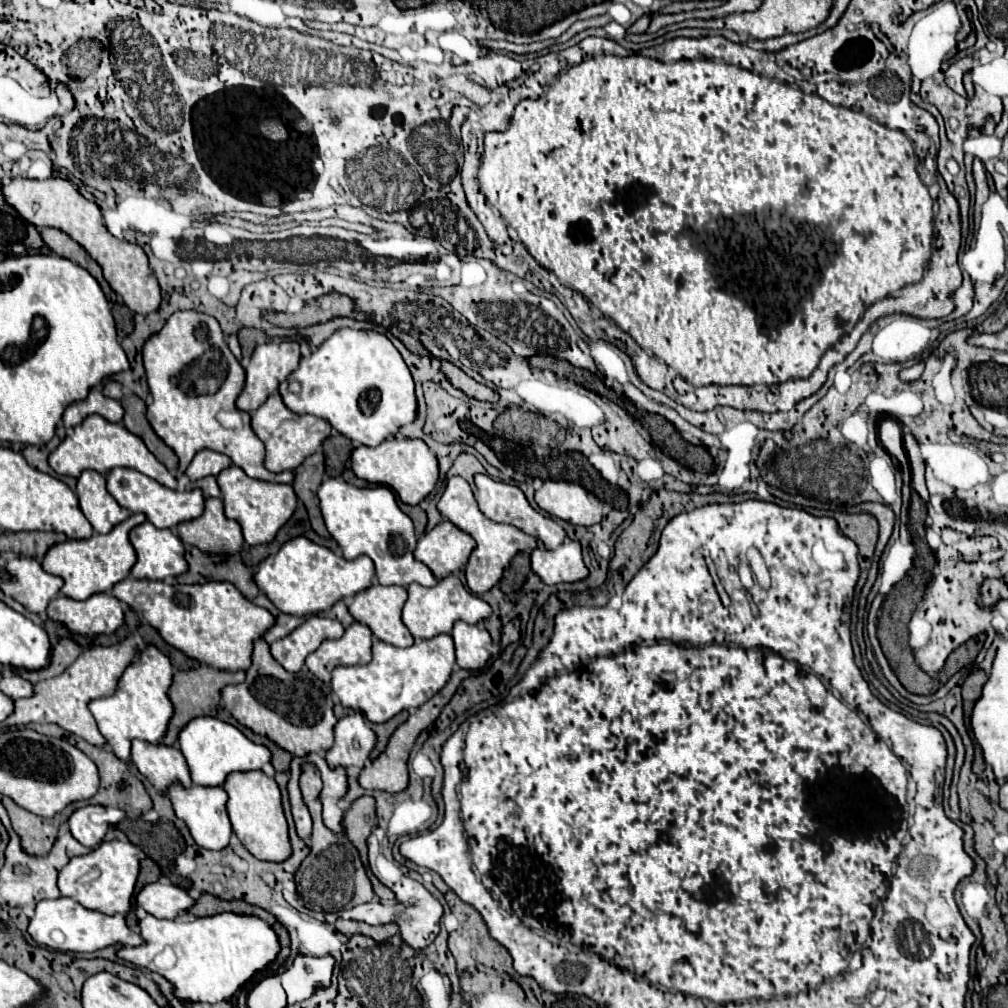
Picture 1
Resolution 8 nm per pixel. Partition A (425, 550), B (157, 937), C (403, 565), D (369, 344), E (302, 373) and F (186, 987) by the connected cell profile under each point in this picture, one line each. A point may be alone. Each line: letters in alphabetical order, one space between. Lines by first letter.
A
B F
C
D E

